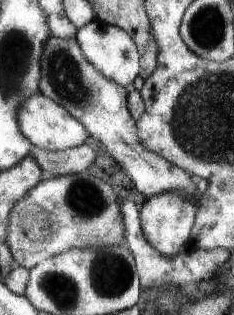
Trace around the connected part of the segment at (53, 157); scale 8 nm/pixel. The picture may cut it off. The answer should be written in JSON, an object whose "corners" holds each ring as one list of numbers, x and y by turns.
{"corners":[[92,144,74,146,68,150,44,150,40,146,32,146,28,152,28,158,34,158,38,162,40,170,46,176,70,176,70,174,82,174,92,166,92,160,102,154]]}

